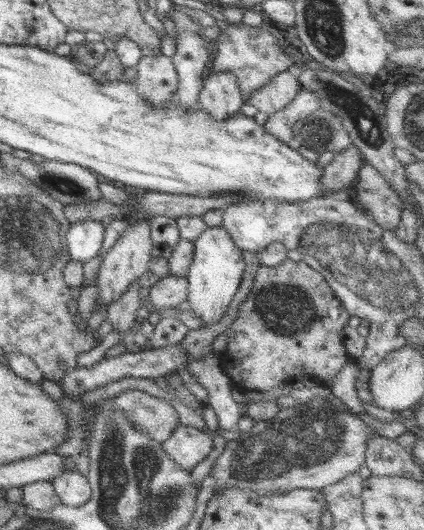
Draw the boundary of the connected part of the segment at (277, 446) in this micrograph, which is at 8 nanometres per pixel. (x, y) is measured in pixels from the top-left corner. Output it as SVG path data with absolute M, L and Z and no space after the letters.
M331 394L325 399L314 397L311 401L299 403L291 396L280 396L276 402L282 409L272 419L253 422L252 430L242 432L238 439L228 441L225 445L224 451L218 456L210 472L215 481L213 495L221 494L226 488L256 492L258 496L269 496L293 489L320 491L326 485L332 485L350 473L357 473L360 465L365 463L367 441L375 431L357 415L333 405L330 402L332 398Z

